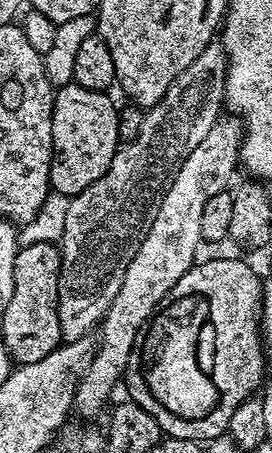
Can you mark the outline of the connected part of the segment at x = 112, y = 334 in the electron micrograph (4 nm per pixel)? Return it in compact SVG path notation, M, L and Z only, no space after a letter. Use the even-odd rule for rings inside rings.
M222 117L217 120L211 133L207 133L207 137L203 137L203 141L199 141L199 145L191 149L191 157L183 161L179 173L171 181L163 197L163 205L159 205L159 213L155 213L155 221L151 221L151 229L143 237L135 253L135 261L127 265L127 277L123 277L123 285L119 293L115 293L115 301L111 301L99 324L101 335L99 334L97 352L87 373L79 381L73 398L73 411L76 414L81 414L85 419L93 419L101 410L106 410L105 402L108 401L113 386L122 382L133 347L141 338L146 323L153 318L161 298L172 289L175 281L179 281L179 277L183 277L183 273L189 271L198 258L197 246L202 246L203 243L200 231L203 209L211 197L224 192L229 187L228 183L234 182L233 170L238 170L239 167L242 138L242 124L236 118Z

